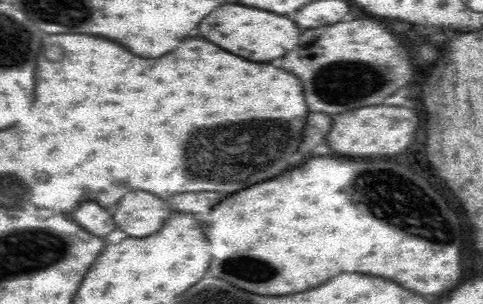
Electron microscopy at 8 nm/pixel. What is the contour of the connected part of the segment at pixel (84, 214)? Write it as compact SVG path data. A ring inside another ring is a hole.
M97 202L79 203L77 208L69 213L69 216L97 237L105 238L107 234L117 228L110 210L97 204Z

